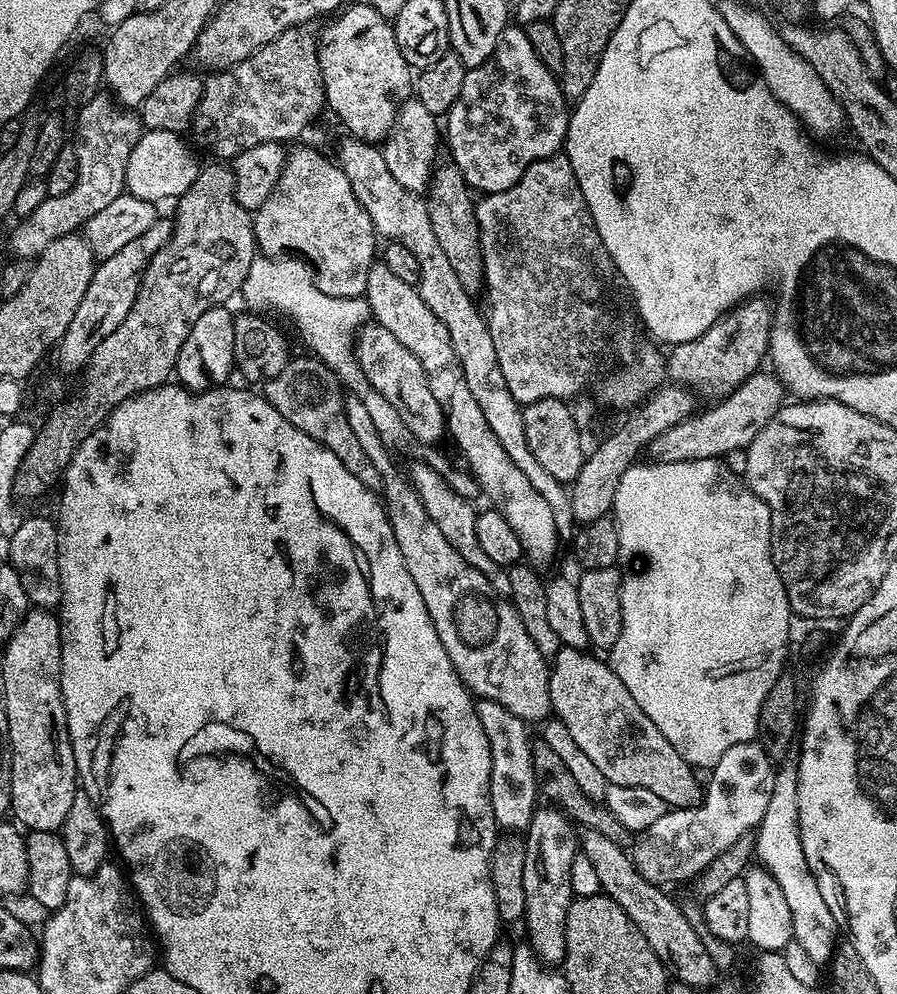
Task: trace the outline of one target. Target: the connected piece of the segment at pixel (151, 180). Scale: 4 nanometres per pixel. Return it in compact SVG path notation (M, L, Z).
M143 131L128 160L125 178L127 193L155 204L168 198L177 199L185 193L194 184L202 166L184 139L187 142L181 133L174 131Z

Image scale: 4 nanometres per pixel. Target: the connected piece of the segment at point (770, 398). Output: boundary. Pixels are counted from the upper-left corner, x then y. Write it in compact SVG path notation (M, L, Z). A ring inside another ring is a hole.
M757 370L746 378L746 382L729 392L713 408L705 412L697 411L687 420L670 426L662 434L658 434L650 445L651 459L656 462L686 462L687 460L714 460L725 458L731 452L739 453L747 449L748 443L755 438L774 418L774 414L785 403L786 389L780 383L780 377L771 371Z

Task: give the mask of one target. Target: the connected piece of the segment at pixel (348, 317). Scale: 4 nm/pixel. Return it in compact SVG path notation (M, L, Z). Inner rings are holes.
M257 254L250 262L250 270L244 279L242 297L249 309L264 310L269 304L277 308L284 316L292 319L294 327L300 331L304 344L315 359L324 363L333 376L349 393L357 395L366 406L371 421L378 428L378 433L389 446L395 445L395 440L405 439L406 429L402 418L398 418L398 410L370 386L368 379L356 361L354 351L354 337L361 324L369 319L368 301L355 296L354 298L330 298L330 294L322 294L318 286L314 286L310 269L304 265L303 260L295 258L277 258Z

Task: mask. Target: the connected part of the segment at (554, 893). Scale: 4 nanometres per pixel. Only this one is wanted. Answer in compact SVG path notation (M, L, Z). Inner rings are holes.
M537 807L523 833L526 866L522 866L522 886L526 890L526 910L522 927L528 931L526 942L539 960L543 960L545 965L556 966L566 954L566 914L574 899L570 865L578 854L578 832L573 821L559 808L547 807Z

